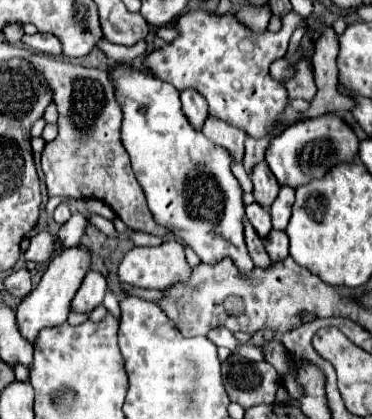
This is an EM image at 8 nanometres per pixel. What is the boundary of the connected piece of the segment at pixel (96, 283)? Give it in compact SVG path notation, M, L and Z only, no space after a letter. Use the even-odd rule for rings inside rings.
M89 271L83 279L83 285L79 287L77 295L71 301L71 311L73 313L91 313L97 305L103 303L107 289L107 281L101 273Z

